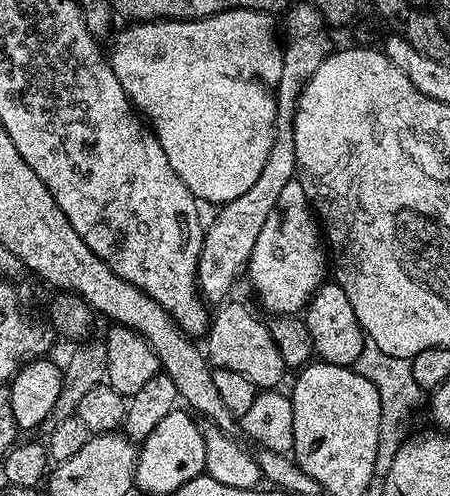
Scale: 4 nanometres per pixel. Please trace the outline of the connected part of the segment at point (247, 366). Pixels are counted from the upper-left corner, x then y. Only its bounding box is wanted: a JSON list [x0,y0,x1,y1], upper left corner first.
[206,299,286,391]

